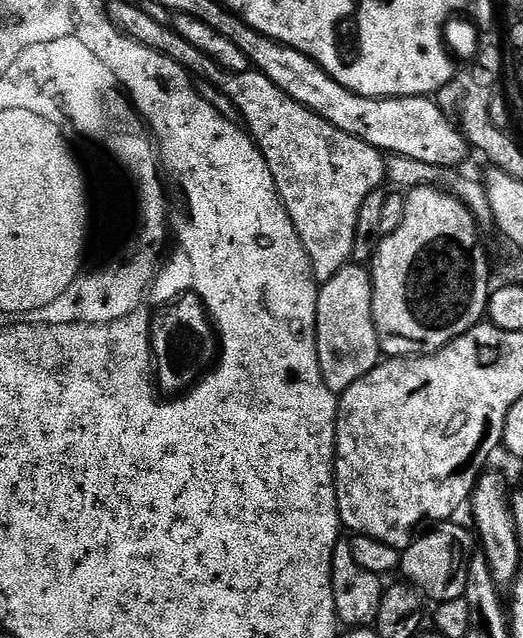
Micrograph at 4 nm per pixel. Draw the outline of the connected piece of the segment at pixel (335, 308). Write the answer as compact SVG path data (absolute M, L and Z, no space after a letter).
M349 262L336 271L335 276L327 277L318 288L318 306L316 307L316 349L320 359L320 369L328 389L342 394L358 378L370 374L376 365L381 363L380 340L382 333L376 329L372 313L372 277L367 267L359 263Z

